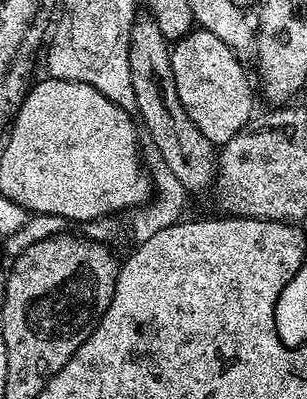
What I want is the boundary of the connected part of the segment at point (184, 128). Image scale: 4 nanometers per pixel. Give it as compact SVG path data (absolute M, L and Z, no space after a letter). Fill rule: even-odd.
M143 18L136 21L131 31L128 48L129 68L133 92L135 92L136 113L146 126L148 139L159 148L159 153L179 180L186 192L205 190L214 185L219 174L219 150L214 142L207 140L195 122L188 116L179 100L175 88L174 72L171 68L172 54L170 41L165 38L152 19Z

